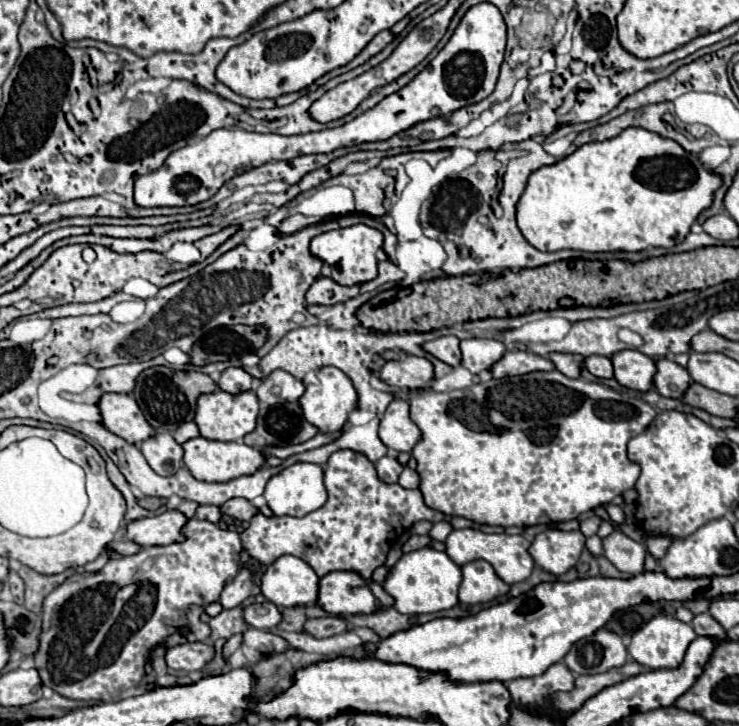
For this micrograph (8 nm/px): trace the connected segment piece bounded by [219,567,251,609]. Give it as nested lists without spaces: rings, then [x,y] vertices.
[[[245,567],[245,569],[241,569],[241,571],[237,573],[237,577],[235,577],[229,585],[225,585],[219,603],[223,605],[223,609],[235,609],[235,607],[239,607],[249,595],[251,595],[251,581],[249,581],[247,567]]]

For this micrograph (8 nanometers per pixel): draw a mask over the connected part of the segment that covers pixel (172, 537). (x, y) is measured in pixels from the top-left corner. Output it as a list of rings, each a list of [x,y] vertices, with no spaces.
[[[167,509],[153,517],[129,523],[127,537],[143,547],[183,543],[185,541],[185,533],[183,533],[185,523],[187,523],[187,517],[181,511]]]

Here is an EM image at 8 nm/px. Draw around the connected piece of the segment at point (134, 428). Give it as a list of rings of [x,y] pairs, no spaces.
[[[105,393],[99,401],[99,409],[103,425],[131,445],[141,445],[145,439],[155,435],[155,429],[143,417],[137,401],[129,395]]]

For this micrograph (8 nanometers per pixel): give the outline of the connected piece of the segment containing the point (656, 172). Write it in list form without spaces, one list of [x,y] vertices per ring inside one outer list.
[[[629,127],[625,129],[621,135],[607,139],[607,141],[593,141],[587,143],[583,147],[579,147],[575,153],[571,153],[569,157],[557,161],[555,165],[549,167],[541,167],[535,173],[531,173],[529,181],[527,181],[527,189],[519,199],[517,205],[517,225],[523,233],[523,237],[537,247],[539,251],[561,251],[561,249],[573,249],[573,251],[587,251],[587,253],[615,253],[615,251],[645,251],[647,247],[675,247],[679,243],[683,243],[683,239],[689,235],[691,225],[697,221],[697,217],[711,207],[715,191],[723,185],[723,177],[719,173],[713,173],[709,169],[703,167],[703,163],[699,161],[697,155],[687,153],[679,143],[671,141],[671,139],[663,139],[657,133],[639,129],[639,127]]]

